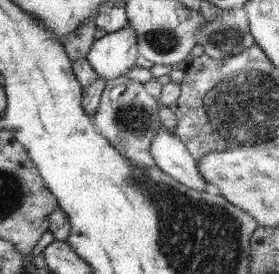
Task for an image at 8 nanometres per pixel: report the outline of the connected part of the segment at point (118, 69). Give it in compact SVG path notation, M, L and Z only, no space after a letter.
M124 27L115 33L96 39L86 54L92 69L106 81L127 75L136 66L138 37L132 27Z

